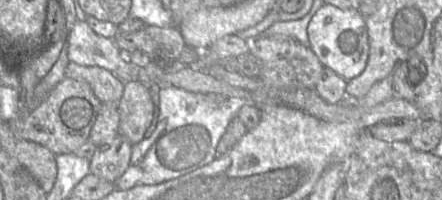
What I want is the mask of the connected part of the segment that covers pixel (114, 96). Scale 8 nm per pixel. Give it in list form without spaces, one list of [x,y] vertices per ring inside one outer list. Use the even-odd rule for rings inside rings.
[[[69,62],[65,77],[86,81],[102,103],[118,103],[123,95],[125,82],[98,66],[82,66]]]

